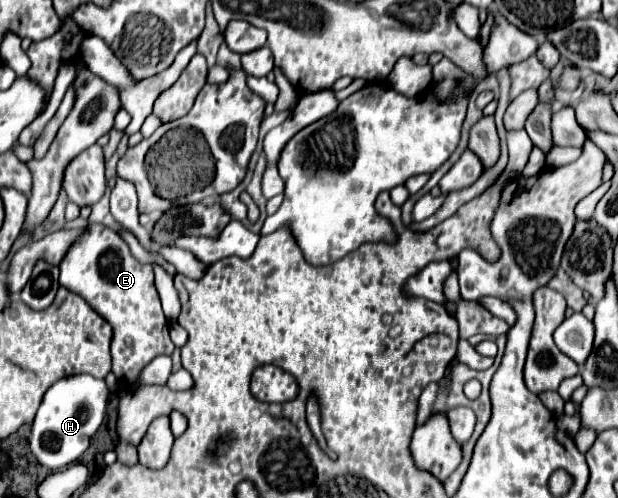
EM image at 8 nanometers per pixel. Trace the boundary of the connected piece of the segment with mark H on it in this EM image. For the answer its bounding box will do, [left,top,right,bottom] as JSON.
[29,374,109,470]

